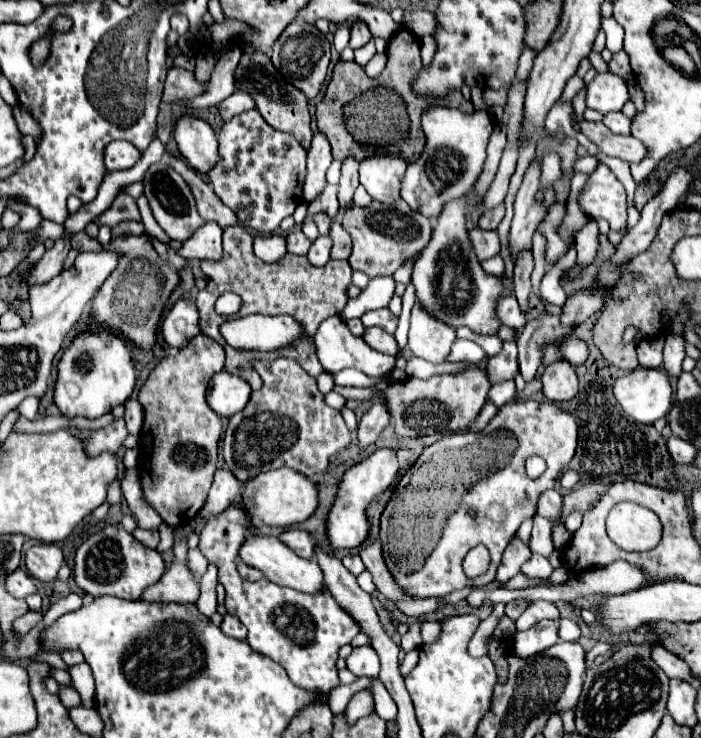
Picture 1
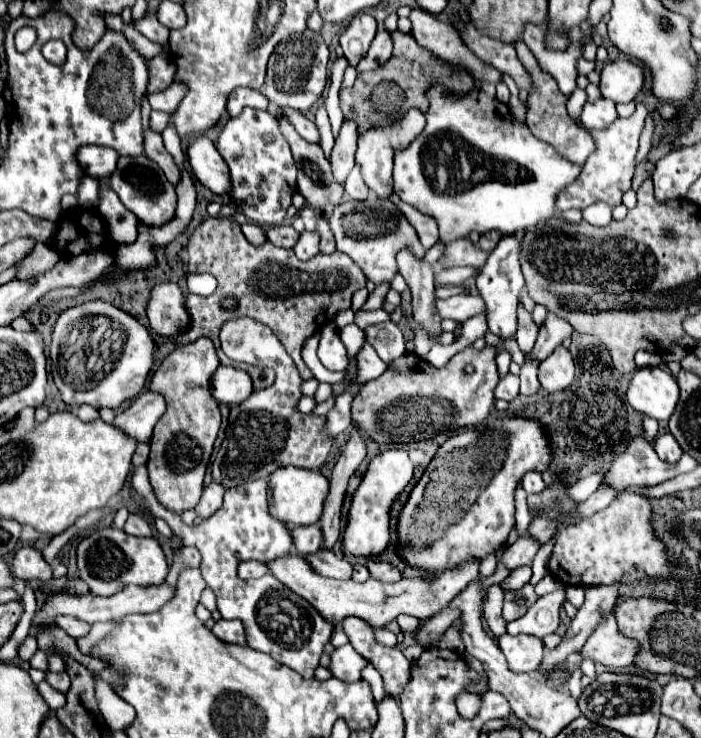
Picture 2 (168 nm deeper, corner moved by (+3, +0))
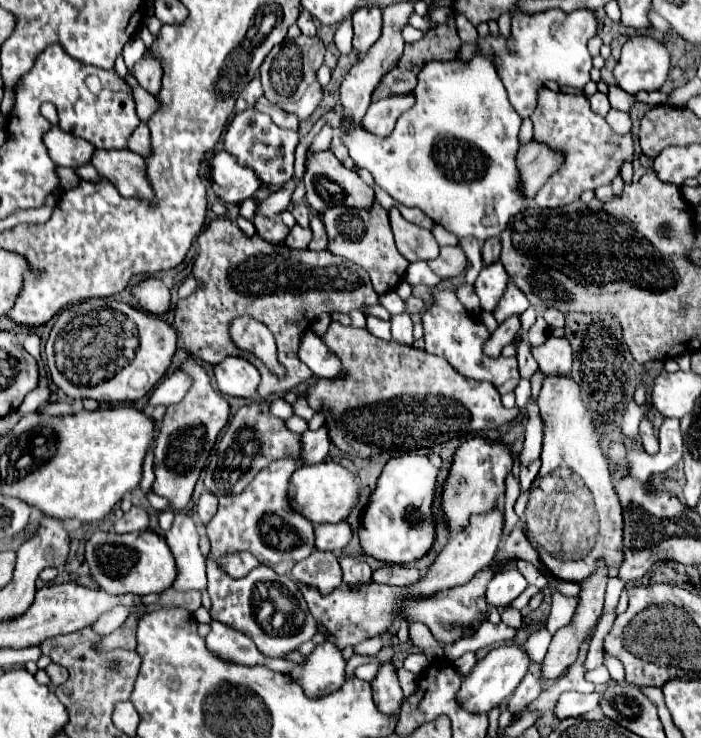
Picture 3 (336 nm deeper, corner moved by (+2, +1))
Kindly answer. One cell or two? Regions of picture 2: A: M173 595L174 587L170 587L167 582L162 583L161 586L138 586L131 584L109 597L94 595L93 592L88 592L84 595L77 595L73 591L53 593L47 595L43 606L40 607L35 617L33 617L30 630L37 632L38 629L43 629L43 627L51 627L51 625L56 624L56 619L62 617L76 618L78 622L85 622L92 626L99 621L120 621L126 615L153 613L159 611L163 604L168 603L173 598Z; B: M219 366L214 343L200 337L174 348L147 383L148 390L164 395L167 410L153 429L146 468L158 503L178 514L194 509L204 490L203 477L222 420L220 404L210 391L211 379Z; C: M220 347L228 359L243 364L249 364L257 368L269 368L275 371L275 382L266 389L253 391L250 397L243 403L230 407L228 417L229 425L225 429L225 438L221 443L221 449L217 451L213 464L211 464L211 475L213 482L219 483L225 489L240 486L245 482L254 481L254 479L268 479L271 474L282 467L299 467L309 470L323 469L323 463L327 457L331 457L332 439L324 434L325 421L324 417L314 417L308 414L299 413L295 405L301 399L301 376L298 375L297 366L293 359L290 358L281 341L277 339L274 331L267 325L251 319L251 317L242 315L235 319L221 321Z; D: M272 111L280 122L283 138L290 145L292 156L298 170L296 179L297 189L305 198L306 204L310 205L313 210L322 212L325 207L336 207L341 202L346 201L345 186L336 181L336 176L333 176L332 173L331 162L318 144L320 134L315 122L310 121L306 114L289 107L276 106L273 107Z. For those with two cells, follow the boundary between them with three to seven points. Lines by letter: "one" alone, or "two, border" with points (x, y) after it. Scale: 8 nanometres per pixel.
A: one
B: one
C: one
D: two, border (278, 118), (283, 117), (303, 138), (317, 144)

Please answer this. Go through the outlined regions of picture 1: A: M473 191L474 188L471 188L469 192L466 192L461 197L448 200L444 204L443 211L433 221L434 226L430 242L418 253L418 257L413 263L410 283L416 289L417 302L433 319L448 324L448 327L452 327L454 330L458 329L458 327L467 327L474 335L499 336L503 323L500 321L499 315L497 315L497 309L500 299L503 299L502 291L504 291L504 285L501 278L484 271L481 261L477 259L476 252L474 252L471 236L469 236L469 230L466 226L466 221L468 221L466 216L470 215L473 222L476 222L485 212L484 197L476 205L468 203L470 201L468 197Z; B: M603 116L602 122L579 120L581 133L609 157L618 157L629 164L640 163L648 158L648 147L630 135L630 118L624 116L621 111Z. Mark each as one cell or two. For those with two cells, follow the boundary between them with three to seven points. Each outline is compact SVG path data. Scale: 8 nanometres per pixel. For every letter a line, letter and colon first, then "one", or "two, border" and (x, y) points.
A: one
B: two, border (601, 122), (613, 133), (629, 134)

